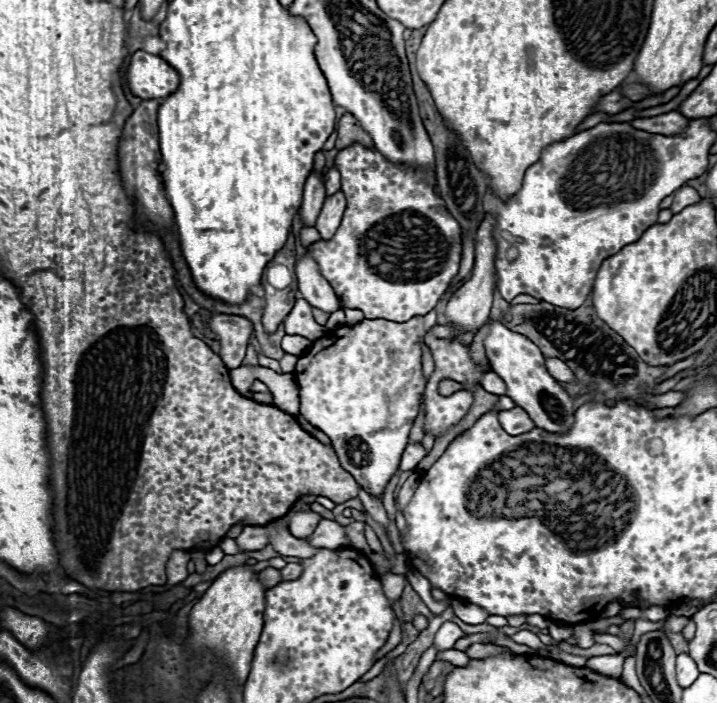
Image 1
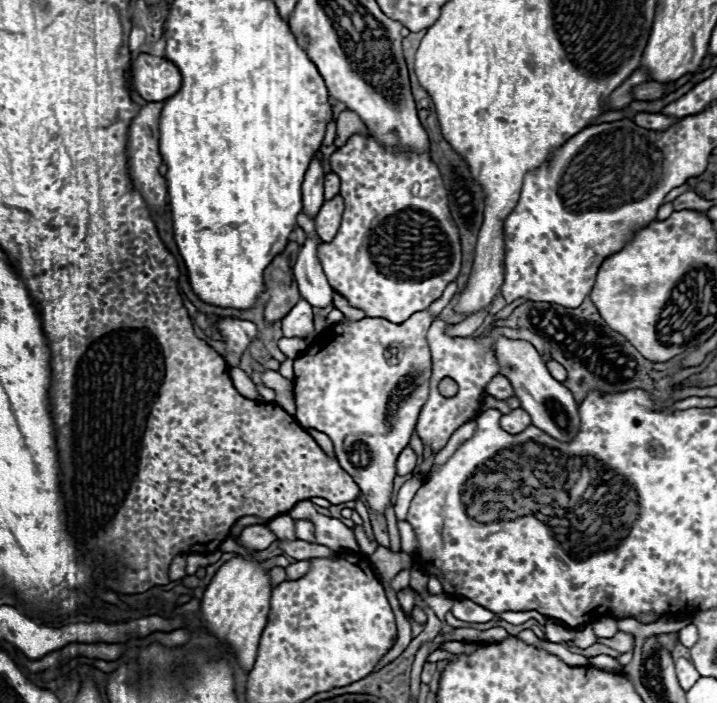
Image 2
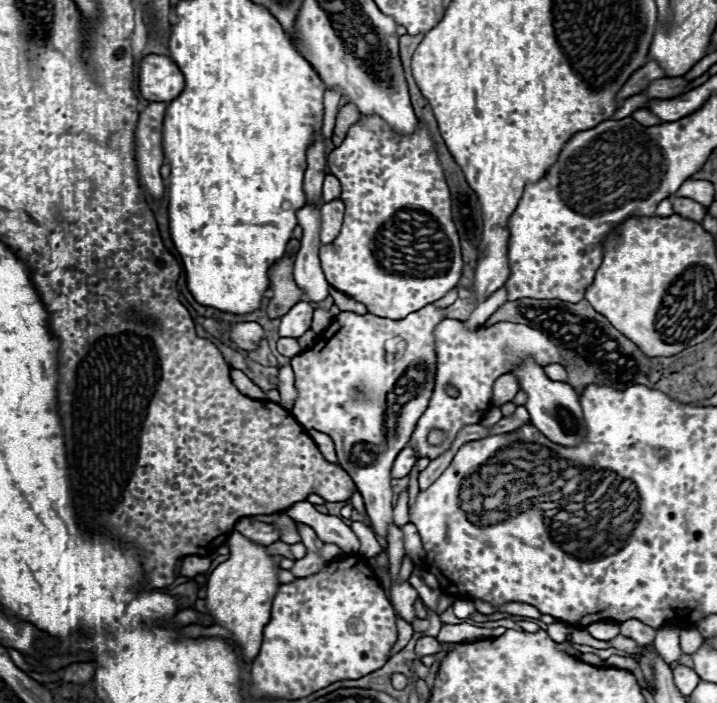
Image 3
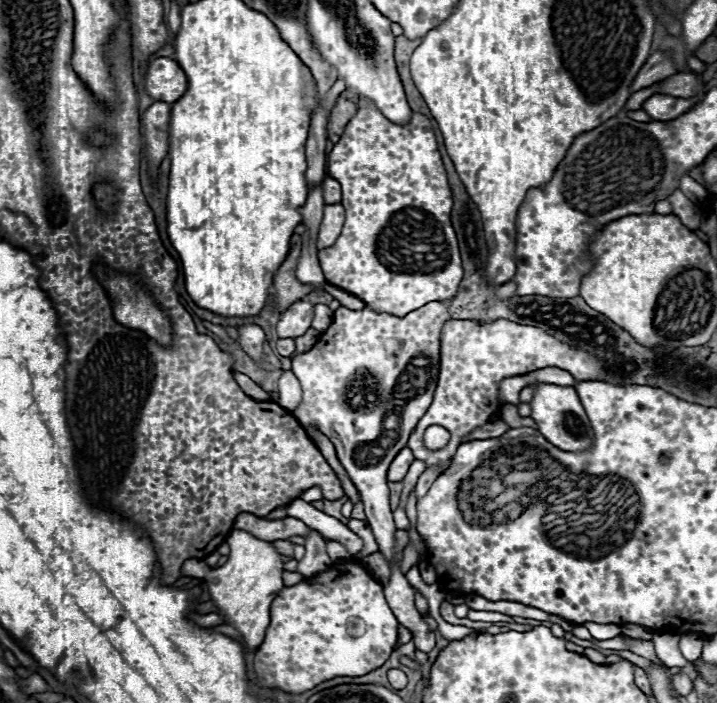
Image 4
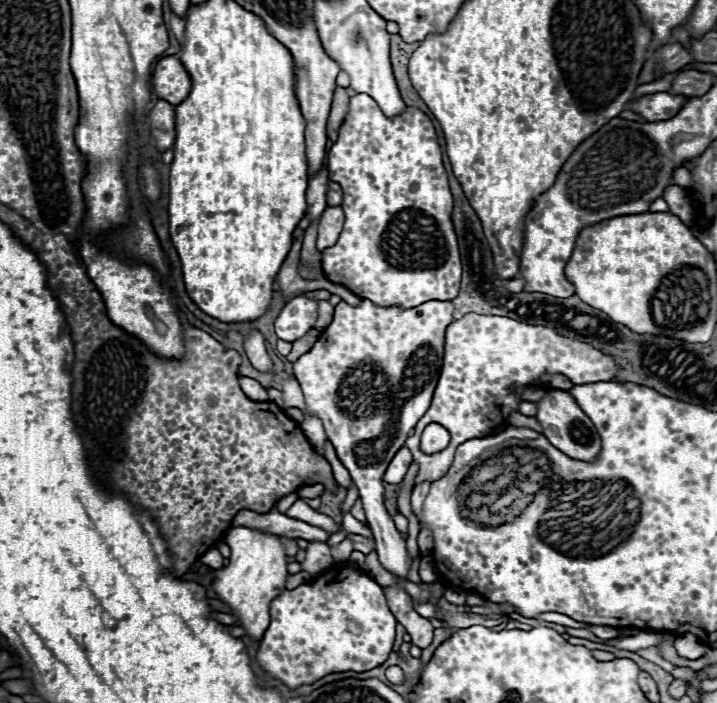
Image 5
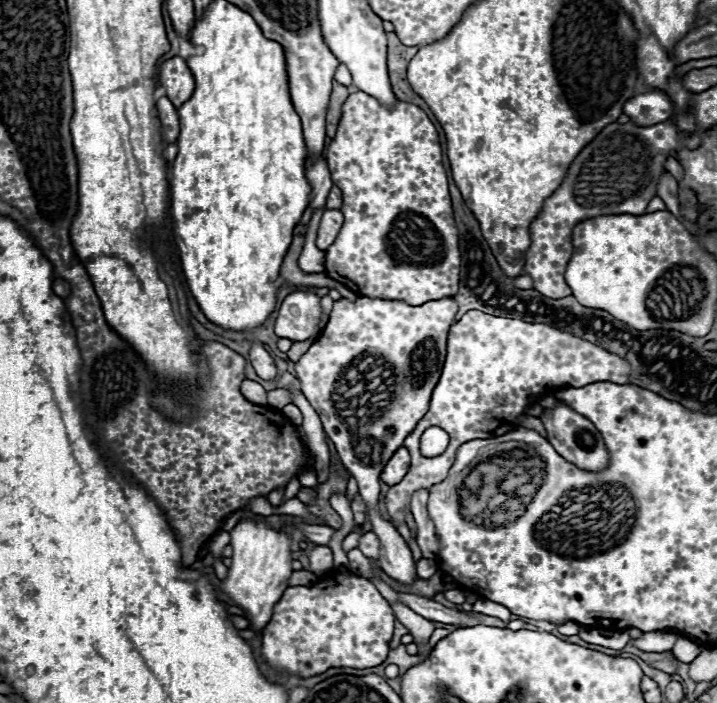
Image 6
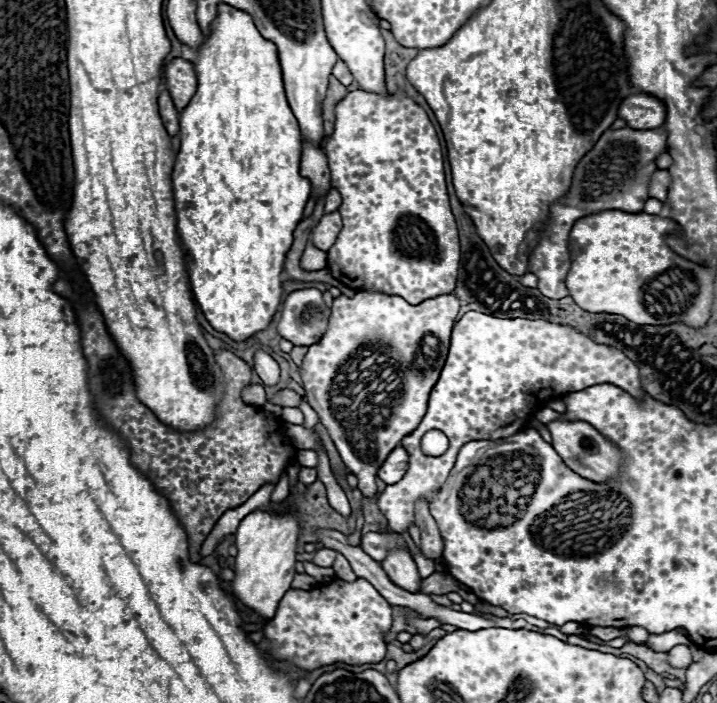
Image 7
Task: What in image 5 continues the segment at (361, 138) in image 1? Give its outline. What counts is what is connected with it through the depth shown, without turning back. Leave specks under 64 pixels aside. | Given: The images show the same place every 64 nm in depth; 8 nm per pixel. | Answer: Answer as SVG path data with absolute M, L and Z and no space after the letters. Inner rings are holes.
M336 88L334 100L332 100L332 110L328 118L328 138L334 142L338 138L338 130L348 114L348 94L344 88Z

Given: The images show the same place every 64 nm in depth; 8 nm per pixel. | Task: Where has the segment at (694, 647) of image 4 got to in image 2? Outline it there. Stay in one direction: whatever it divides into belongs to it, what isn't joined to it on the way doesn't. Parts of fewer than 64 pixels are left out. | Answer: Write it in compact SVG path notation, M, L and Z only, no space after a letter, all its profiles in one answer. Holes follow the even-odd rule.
M688 624L686 628L682 628L678 632L678 640L684 644L684 646L694 646L694 642L698 640L698 632L696 632L696 626L694 624Z

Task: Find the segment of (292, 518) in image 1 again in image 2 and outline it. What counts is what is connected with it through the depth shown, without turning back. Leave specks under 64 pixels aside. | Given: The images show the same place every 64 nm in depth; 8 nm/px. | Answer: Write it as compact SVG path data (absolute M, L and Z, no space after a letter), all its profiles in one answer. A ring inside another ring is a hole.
M294 520L294 530L296 530L296 538L314 542L314 524L310 520Z

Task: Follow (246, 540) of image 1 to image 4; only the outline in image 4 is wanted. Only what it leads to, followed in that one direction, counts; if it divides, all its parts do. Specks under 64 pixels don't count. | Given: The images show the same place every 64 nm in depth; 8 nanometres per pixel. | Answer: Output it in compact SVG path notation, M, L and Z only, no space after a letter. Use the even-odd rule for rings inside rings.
M240 514L234 522L236 530L244 530L260 540L274 542L274 540L286 540L290 536L306 536L306 530L310 530L304 522L296 518L282 518L282 520L264 520L254 514Z

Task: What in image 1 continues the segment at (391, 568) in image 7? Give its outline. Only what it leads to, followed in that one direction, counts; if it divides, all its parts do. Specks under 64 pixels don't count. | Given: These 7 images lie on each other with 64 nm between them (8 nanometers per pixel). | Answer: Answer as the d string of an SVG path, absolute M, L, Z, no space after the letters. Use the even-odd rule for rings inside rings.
M422 316L408 322L392 320L362 320L356 326L340 326L334 330L334 344L324 346L322 338L312 344L312 352L304 354L294 370L300 390L300 414L318 430L330 436L332 446L340 458L340 464L350 472L356 482L380 496L400 464L400 456L406 448L410 428L420 410L420 398L424 394L426 380L422 376Z

